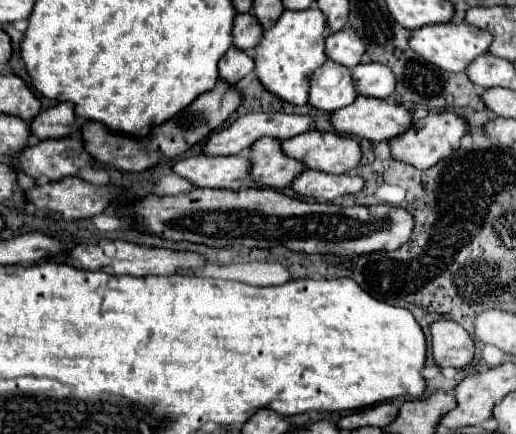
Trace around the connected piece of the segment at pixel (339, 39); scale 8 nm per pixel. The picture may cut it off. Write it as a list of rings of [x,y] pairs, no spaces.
[[[341,29],[327,37],[327,57],[345,67],[355,67],[365,53],[363,41],[355,31]]]

